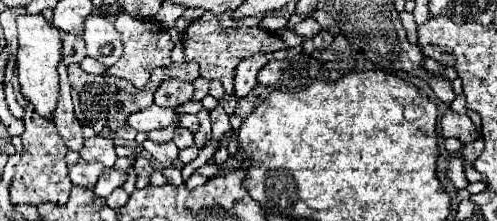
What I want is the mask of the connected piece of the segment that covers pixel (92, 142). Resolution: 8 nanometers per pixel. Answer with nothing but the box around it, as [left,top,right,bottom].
[80,135,116,167]

